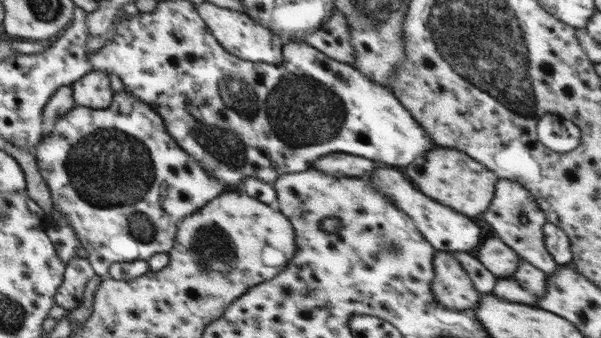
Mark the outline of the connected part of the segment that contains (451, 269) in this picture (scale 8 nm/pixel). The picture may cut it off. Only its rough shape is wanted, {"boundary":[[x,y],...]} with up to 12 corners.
{"boundary":[[436,251],[433,299],[457,312],[473,308],[479,293],[453,257]]}

